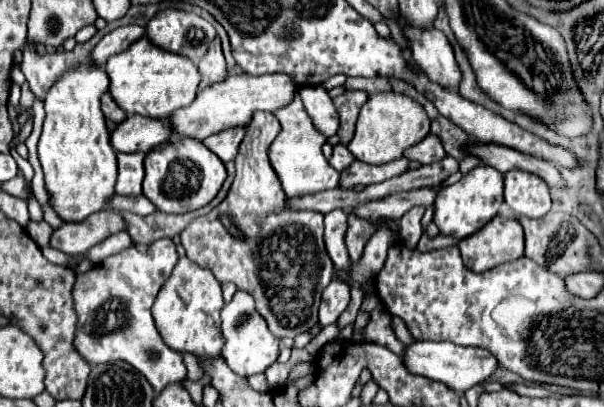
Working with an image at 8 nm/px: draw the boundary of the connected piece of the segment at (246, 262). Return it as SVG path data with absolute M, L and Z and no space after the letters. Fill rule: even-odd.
M254 113L250 125L246 127L246 137L240 145L236 163L236 177L226 199L214 207L208 215L194 219L182 233L182 245L186 255L200 267L210 269L212 275L220 283L234 283L238 289L250 293L256 301L258 313L268 323L268 329L278 337L296 337L304 331L310 331L318 323L318 307L320 295L330 277L334 275L332 261L326 253L322 231L324 231L324 215L314 211L296 211L286 209L286 193L282 193L282 183L274 173L268 149L280 131L280 123L272 113ZM280 261L290 261L292 267L288 271L280 271Z

